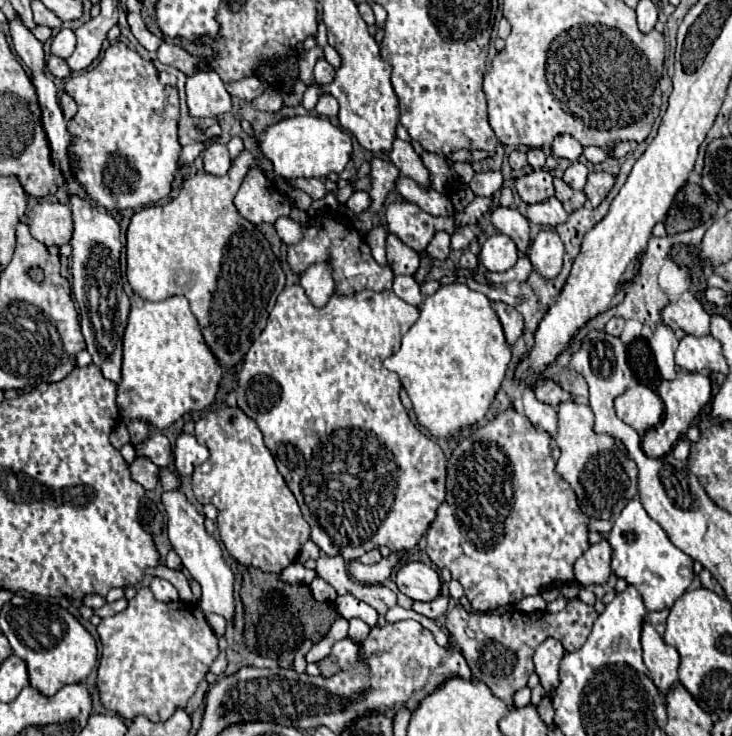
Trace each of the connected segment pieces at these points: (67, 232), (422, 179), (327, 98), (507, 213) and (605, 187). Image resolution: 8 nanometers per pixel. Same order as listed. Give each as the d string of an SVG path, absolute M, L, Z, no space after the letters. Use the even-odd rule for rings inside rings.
M37 202L29 212L31 236L45 246L61 246L71 240L71 208L59 202Z
M395 138L393 142L393 150L389 152L391 162L399 168L399 172L411 180L415 180L419 186L429 188L431 180L429 180L429 170L425 168L421 156L413 150L413 146L409 142L403 142L399 138Z
M321 94L319 100L317 100L315 110L317 110L317 114L331 118L337 116L339 104L337 104L337 100L331 94Z
M497 206L491 210L491 222L497 232L509 236L519 252L525 252L529 246L529 222L515 208Z
M591 172L589 174L587 184L585 184L585 194L591 200L593 208L597 208L605 200L605 196L613 188L613 184L615 184L615 176L611 176L607 172Z

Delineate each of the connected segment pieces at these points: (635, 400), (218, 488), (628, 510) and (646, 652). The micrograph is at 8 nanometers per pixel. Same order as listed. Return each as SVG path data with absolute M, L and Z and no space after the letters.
M637 384L615 400L615 410L627 426L635 428L643 436L649 428L661 422L663 402L651 388Z
M241 408L211 410L195 424L195 438L199 444L207 446L211 452L209 460L193 472L193 492L201 504L213 504L219 510L217 528L221 528L221 540L227 552L239 560L243 566L257 566L263 572L279 574L285 566L297 560L301 546L309 540L309 524L303 520L299 504L293 492L287 488L283 476L279 474L273 454L263 444L263 436L257 424L245 416Z
M633 498L613 522L613 528L607 536L607 542L613 550L611 570L617 578L627 580L635 586L645 602L649 612L659 612L671 608L673 602L689 588L693 580L693 558L677 550L665 530L645 512L639 498Z
M645 622L641 628L641 646L643 646L643 662L649 668L649 676L655 686L665 694L673 684L679 682L679 654L673 646L665 644L663 638L655 632L655 628Z

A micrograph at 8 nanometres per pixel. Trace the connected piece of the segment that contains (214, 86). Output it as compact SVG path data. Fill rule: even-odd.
M197 72L187 78L187 106L195 118L219 116L231 110L231 96L217 72Z

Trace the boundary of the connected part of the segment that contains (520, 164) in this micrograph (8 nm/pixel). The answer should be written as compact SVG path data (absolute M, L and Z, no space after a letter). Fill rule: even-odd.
M511 150L509 152L509 164L515 172L521 172L525 166L527 166L527 160L525 160L525 152L523 150Z

